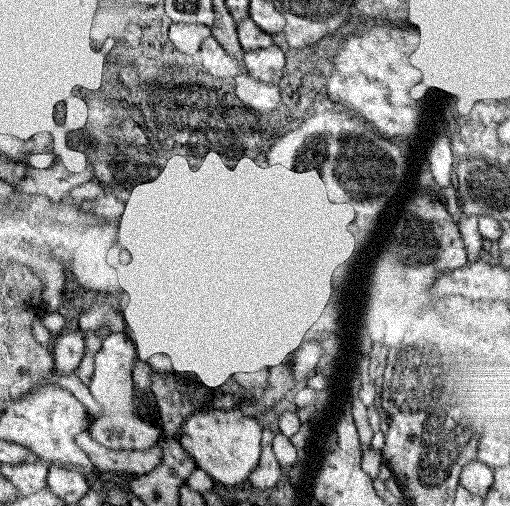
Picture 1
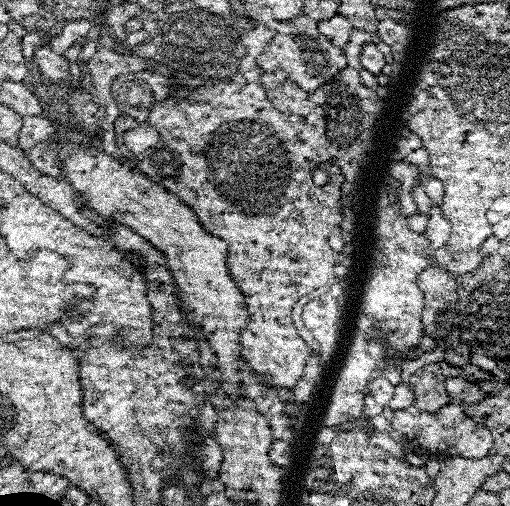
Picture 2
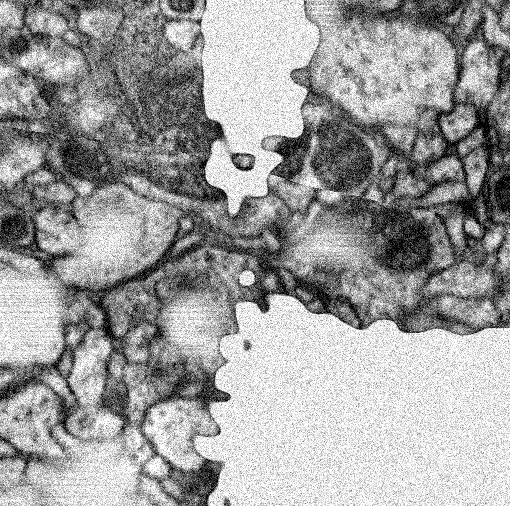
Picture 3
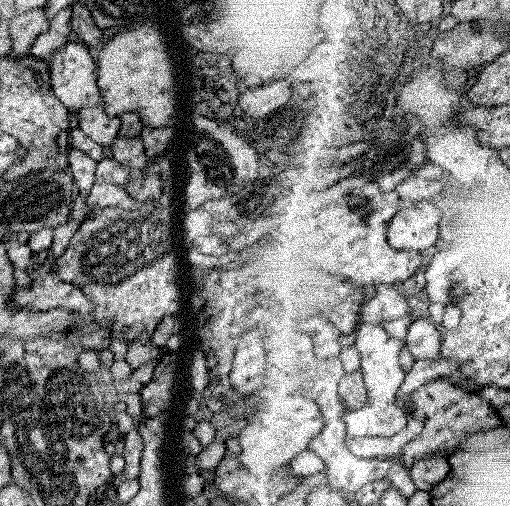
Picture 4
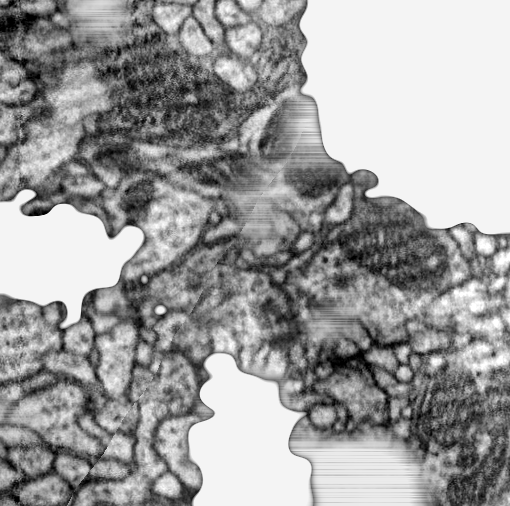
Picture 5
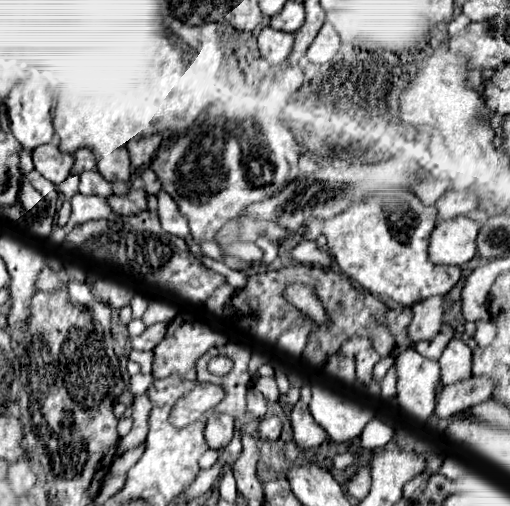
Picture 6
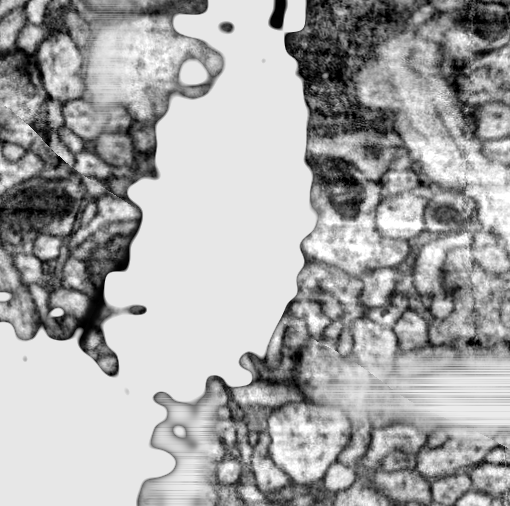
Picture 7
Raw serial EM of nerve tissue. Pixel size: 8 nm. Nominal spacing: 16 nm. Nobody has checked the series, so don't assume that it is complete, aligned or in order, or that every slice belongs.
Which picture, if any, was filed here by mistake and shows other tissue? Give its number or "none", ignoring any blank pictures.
2

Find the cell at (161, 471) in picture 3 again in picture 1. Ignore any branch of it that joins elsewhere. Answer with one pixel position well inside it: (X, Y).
(199, 482)

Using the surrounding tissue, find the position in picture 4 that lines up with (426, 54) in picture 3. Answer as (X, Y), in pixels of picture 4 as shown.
(134, 57)

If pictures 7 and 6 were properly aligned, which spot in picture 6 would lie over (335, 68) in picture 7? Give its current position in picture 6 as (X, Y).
(383, 89)

